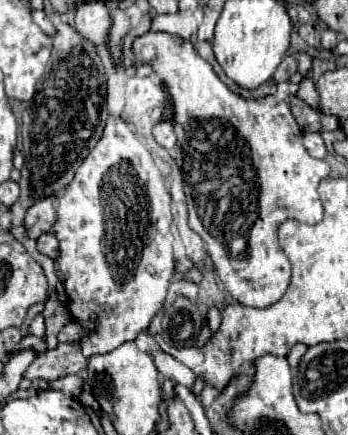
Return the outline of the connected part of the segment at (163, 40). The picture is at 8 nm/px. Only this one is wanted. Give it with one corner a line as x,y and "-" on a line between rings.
146,32
144,36
134,40
134,60
136,64
150,64
154,68
154,74
162,78
162,82
166,84
170,96
172,96
172,104
174,104
174,128
176,128
176,136
178,136
178,146
182,150
182,174
184,174
184,192
186,192
186,200
188,200
188,214
190,214
190,228
194,232
198,232
202,236
202,240
206,242
208,254
216,266
216,272
220,276
220,280
224,282
226,292
238,300
244,306
254,306
254,308
268,308
272,304
276,304
284,292
288,290
290,284
290,276
292,276
292,268
290,262
286,258
286,254
282,252
282,248
278,246
278,236
276,230
280,226
280,222
288,219
296,219
298,221
316,224
322,218
322,202
318,196
318,184
320,180
328,178
330,174
330,166
324,160
312,158
308,154
308,150
302,146
302,130
296,124
290,108
286,102
278,102
274,96
266,96
262,100
244,100
236,94
232,94
214,74
212,66
202,60
198,56
198,52
194,50
194,46
182,38
176,38
172,34
164,34
164,32

